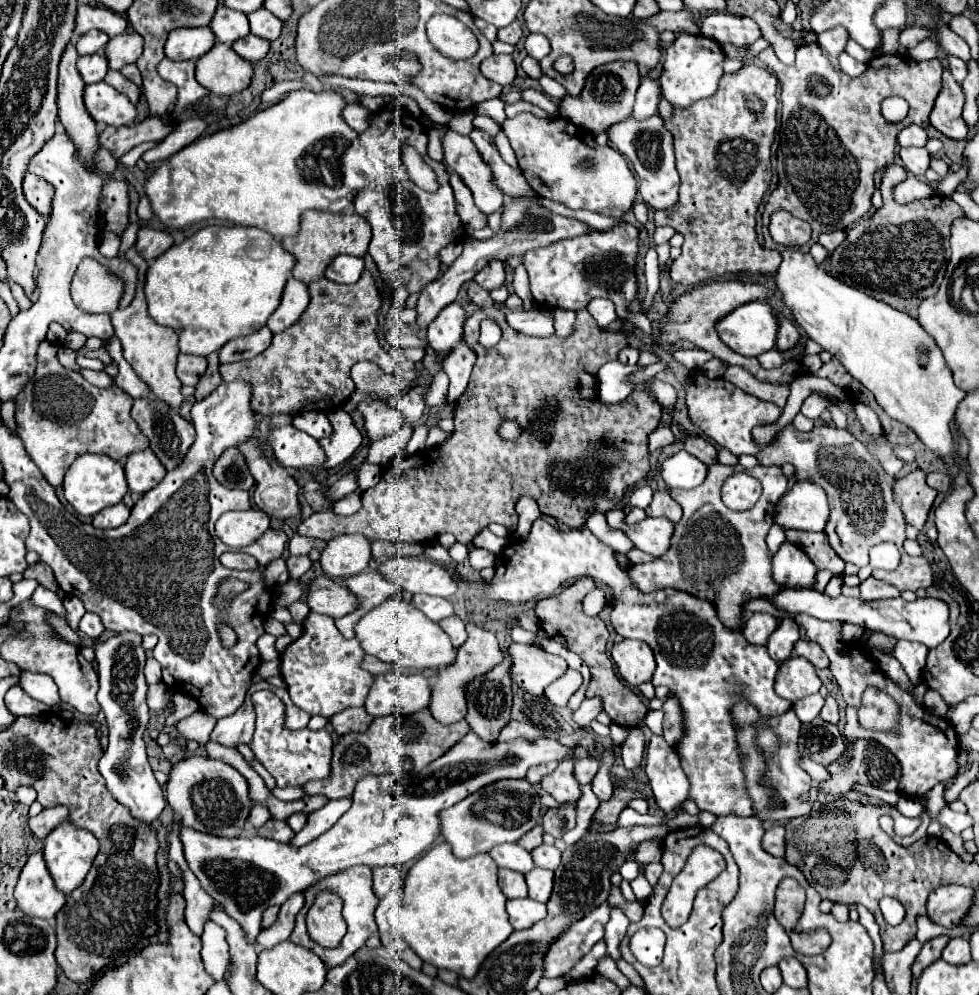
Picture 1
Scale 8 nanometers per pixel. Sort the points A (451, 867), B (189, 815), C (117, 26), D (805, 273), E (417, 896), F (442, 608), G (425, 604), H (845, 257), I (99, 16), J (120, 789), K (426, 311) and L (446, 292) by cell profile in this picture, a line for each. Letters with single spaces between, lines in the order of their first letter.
A E
B
C I
D
F G
H
J
K L

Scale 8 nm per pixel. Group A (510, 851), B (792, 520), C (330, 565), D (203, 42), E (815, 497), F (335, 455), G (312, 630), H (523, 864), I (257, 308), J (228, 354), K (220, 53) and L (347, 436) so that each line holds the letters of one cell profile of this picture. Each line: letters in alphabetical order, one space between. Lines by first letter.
A H
B E
C
D
F L
G
I
J
K

